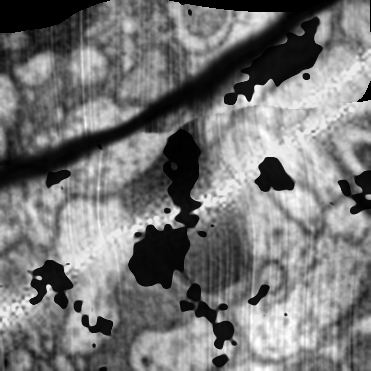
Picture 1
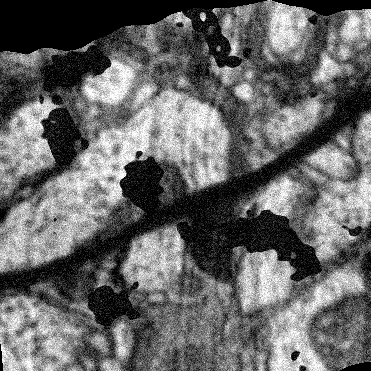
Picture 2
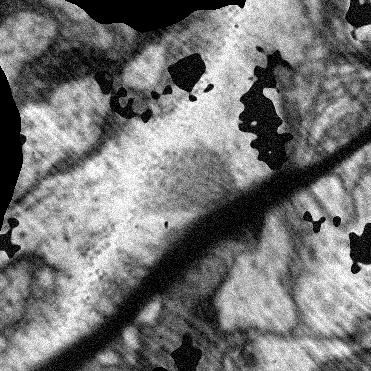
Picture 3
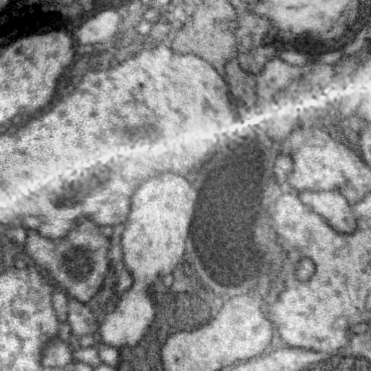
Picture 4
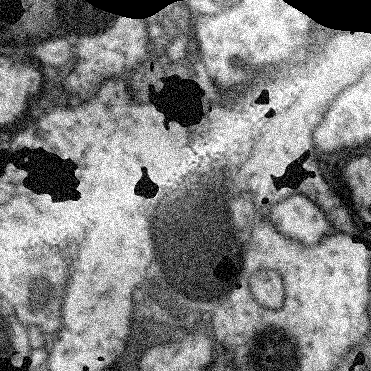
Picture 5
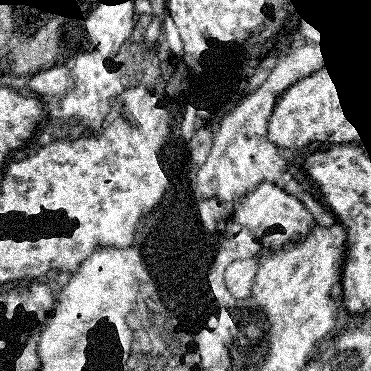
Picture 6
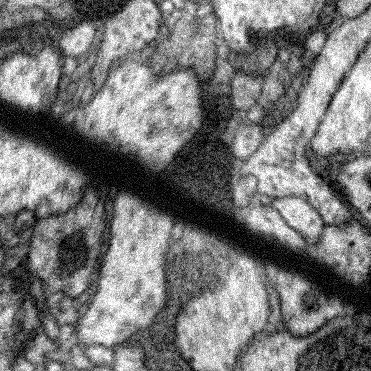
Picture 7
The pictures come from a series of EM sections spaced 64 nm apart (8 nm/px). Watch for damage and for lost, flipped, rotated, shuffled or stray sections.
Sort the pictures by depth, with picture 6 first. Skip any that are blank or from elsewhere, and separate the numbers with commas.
6, 5, 7, 1, 4, 3, 2

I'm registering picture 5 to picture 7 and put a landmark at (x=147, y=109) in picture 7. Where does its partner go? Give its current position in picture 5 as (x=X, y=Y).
(x=146, y=116)

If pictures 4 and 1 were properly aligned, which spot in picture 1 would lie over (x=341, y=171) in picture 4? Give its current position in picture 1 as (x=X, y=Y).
(x=308, y=162)

